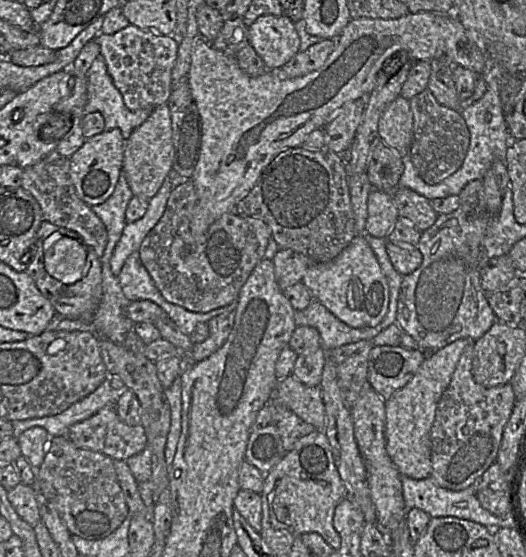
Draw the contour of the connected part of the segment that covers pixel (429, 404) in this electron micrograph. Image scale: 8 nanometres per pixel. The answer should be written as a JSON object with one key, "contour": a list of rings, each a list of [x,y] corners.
{"contour":[[[461,338],[432,356],[426,356],[413,378],[386,400],[386,450],[401,475],[416,480],[431,476],[430,431],[437,405],[452,379],[462,352],[473,342],[468,338]]]}

